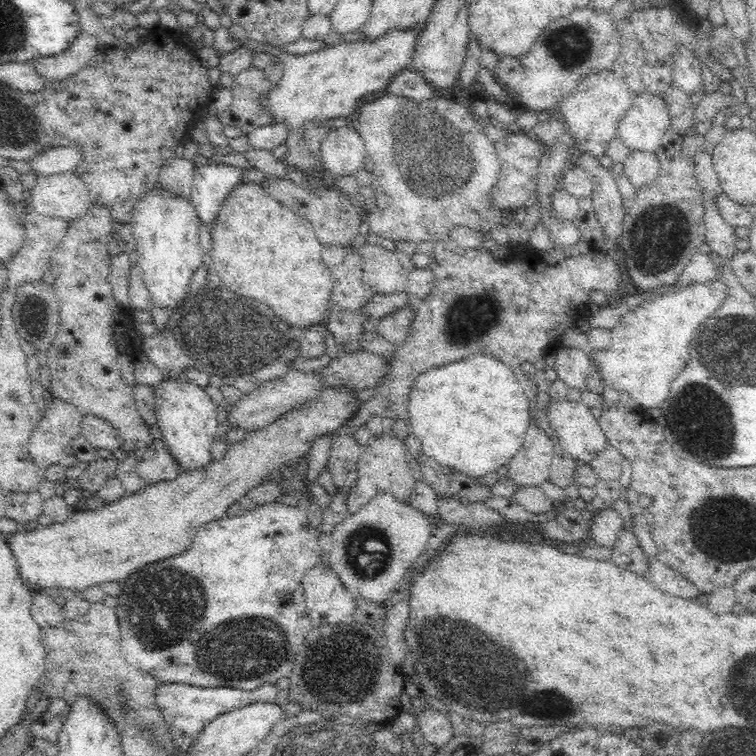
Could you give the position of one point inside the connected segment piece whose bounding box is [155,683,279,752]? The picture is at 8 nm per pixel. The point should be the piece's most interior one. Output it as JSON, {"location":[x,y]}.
{"location":[186,709]}

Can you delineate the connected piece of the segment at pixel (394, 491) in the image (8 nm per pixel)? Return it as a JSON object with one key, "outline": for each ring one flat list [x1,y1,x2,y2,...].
{"outline":[[392,431,383,435,372,436,368,441,368,445,363,447,363,453,359,458,358,478,345,496,347,514,356,512,362,508,373,496,381,492,390,492,399,501,407,501,407,498,412,494,415,486,415,479,410,475,408,467,408,452,404,441]]}

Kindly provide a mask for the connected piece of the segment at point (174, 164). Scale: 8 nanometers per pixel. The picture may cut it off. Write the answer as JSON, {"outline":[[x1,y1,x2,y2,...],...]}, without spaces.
{"outline":[[172,157,162,166,158,177,158,187,160,189,170,189,170,191,182,197,191,196,194,182,194,171,201,159,195,163,184,157]]}

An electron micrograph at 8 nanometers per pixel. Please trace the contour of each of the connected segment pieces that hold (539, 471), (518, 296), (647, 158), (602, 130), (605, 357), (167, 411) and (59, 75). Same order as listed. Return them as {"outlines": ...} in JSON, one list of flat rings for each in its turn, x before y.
{"outlines":[[[531,424,519,451,509,460,506,476,519,486,540,486,549,478,550,463,558,452,546,432]],[[454,240,435,241,430,254,428,268,435,275,435,285,431,294,415,302,414,321,408,337,396,350,389,362,389,370,382,378,382,386,377,386,377,394,364,402,354,416,343,425,341,431,350,434,361,425,366,425,372,416,386,416,392,420,409,418,408,403,414,379,425,370,441,367,456,362,467,356,482,353,490,355,500,362,518,370,523,362,534,363,545,358,548,348,558,341,566,329,576,329,576,323,587,317,587,304,591,301,589,294,603,292,610,298,621,282,620,268,606,251,592,251,590,254,566,257,556,266,540,264,536,270,528,262,506,262,498,260,482,248,462,249]],[[631,151,630,156,623,162,624,174,637,189,654,179,659,168,658,157,652,152]],[[602,70,598,74,583,77,557,108,568,123,566,132,573,138,573,144,582,152,602,157,609,142,616,137,618,123,632,106,635,95,622,77,611,70]],[[715,279,708,283,690,284,676,292,668,292,654,298,644,300,642,304,633,306,626,314,623,314,616,327,611,330,611,344,603,350,592,350,589,354,590,360,594,361,599,369,604,386,615,388,618,392,626,392,634,402,640,404,645,411,660,407,660,404,668,396,670,382,678,376,678,372,686,366,686,360,690,358,690,344,698,331,698,328,718,311,726,301,726,286]],[[178,377,163,378,153,389,157,405,156,425,162,432,166,448,182,470,204,467,212,460,210,445,222,434,217,418,217,405,206,394,204,387]],[[81,32,62,54,36,59,34,71,48,84,56,80,66,80,85,68,97,54,98,48,102,48,102,46,98,44,95,36]]]}

